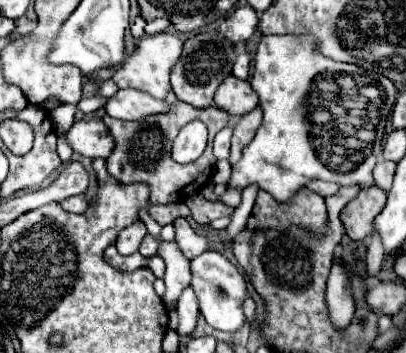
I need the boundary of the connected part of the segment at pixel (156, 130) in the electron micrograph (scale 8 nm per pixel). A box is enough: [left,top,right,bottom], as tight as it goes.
[102,102,228,204]

